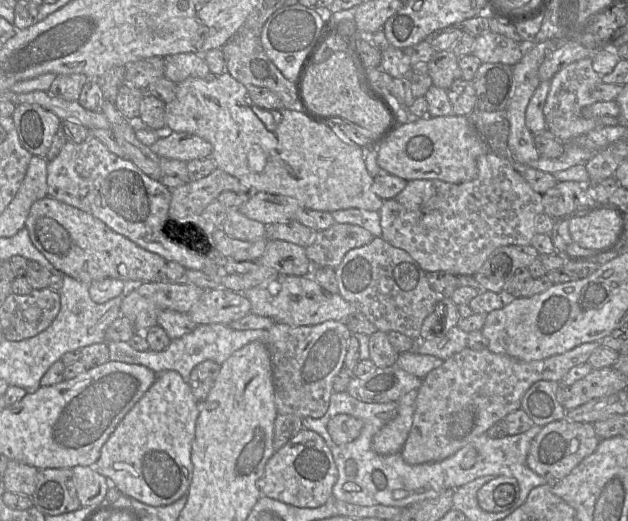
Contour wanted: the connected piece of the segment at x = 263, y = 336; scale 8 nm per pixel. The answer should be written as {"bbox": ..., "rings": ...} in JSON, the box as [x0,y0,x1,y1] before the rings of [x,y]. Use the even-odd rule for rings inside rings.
{"bbox":[109,324,268,383],"rings":[[[203,324],[197,325],[195,329],[180,338],[170,341],[168,347],[160,352],[147,350],[144,352],[133,349],[128,342],[109,342],[110,361],[123,362],[127,364],[137,364],[145,366],[156,374],[165,371],[176,371],[188,383],[190,373],[198,364],[210,360],[221,365],[235,351],[243,346],[254,342],[267,341],[268,330],[234,330],[225,324]]]}

